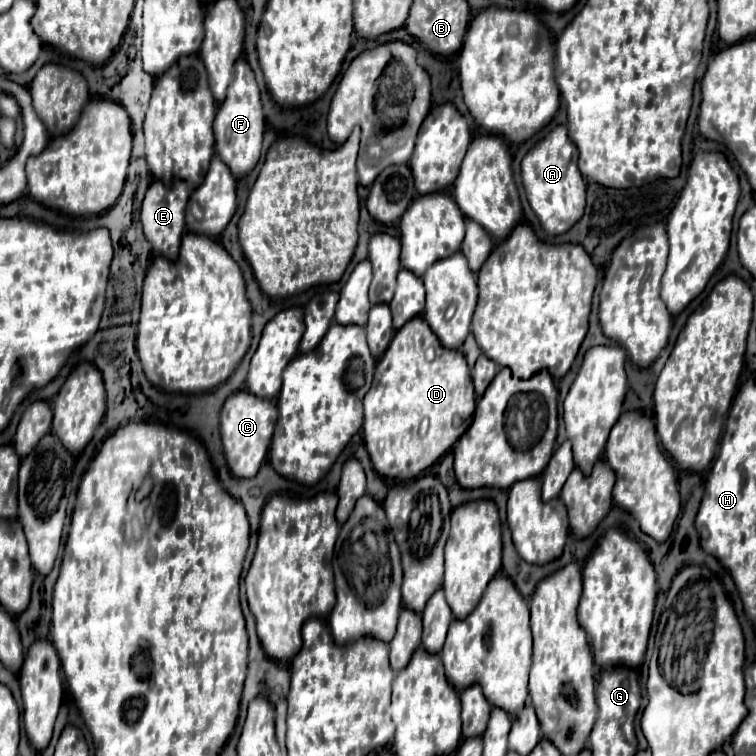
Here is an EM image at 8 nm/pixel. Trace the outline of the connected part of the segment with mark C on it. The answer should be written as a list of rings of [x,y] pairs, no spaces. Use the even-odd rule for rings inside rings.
[[[240,390],[226,400],[220,414],[220,432],[228,468],[236,478],[254,478],[258,474],[262,462],[266,460],[276,420],[278,410],[272,400],[262,400],[246,390]]]

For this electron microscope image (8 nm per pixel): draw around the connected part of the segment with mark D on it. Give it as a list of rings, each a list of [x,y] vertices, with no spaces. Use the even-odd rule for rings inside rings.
[[[412,318],[402,330],[396,332],[386,354],[378,360],[372,388],[362,403],[364,409],[363,443],[370,454],[374,470],[382,478],[412,480],[412,476],[420,476],[420,472],[436,464],[454,446],[454,442],[468,430],[468,424],[472,424],[472,416],[476,408],[476,394],[474,394],[470,368],[462,352],[444,350],[438,338],[434,336],[434,332],[428,328],[428,324],[422,318]],[[428,348],[436,350],[434,362],[428,362],[424,358],[424,352]],[[424,418],[428,418],[430,426],[426,434],[420,436],[420,422]]]

